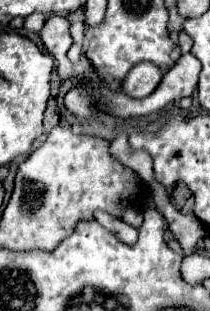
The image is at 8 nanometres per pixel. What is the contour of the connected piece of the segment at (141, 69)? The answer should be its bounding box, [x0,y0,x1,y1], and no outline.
[123,62,163,98]

